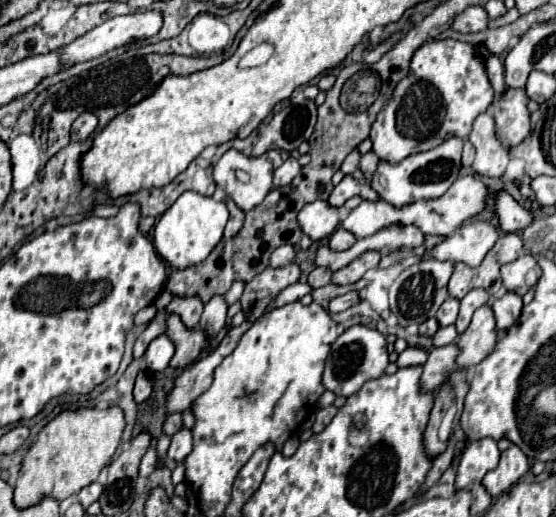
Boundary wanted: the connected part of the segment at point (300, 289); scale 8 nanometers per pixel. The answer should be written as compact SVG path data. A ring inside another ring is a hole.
M296 282L296 284L292 284L292 286L284 288L284 292L280 292L280 296L276 296L276 300L270 304L270 308L268 308L268 310L276 308L276 306L284 306L284 304L288 304L288 302L294 302L294 300L300 300L304 294L310 294L310 292L312 292L310 284Z

